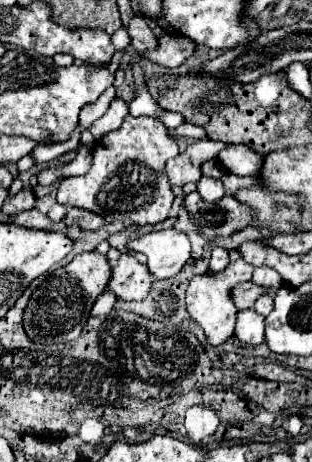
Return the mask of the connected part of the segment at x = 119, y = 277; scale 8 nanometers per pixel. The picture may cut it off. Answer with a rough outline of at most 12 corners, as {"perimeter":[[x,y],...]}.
{"perimeter":[[132,254],[112,268],[108,290],[142,300],[152,288],[150,270]]}

